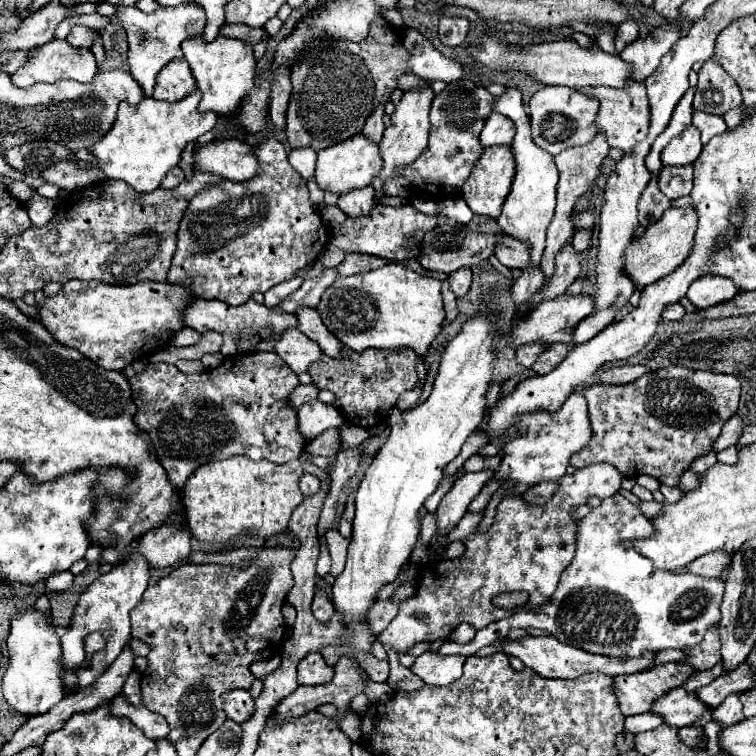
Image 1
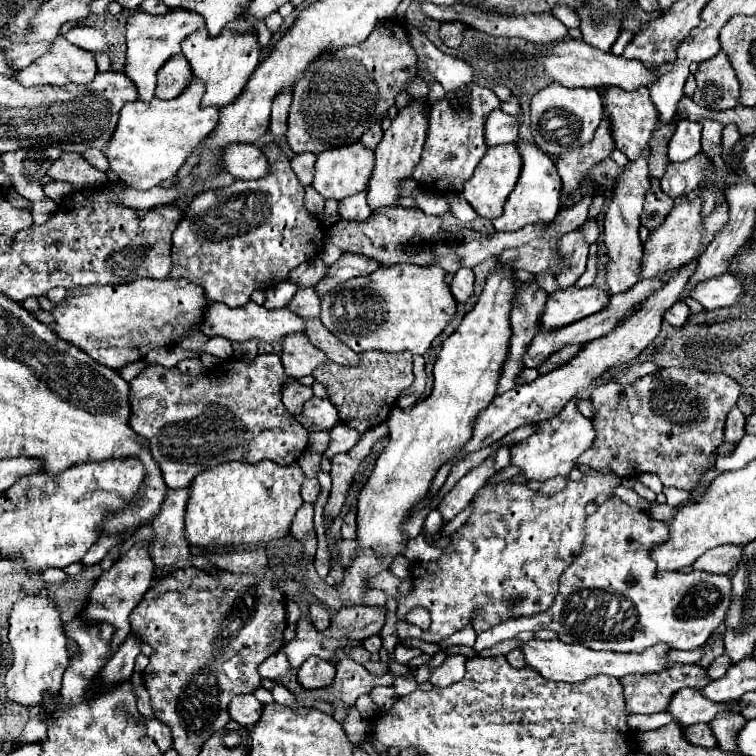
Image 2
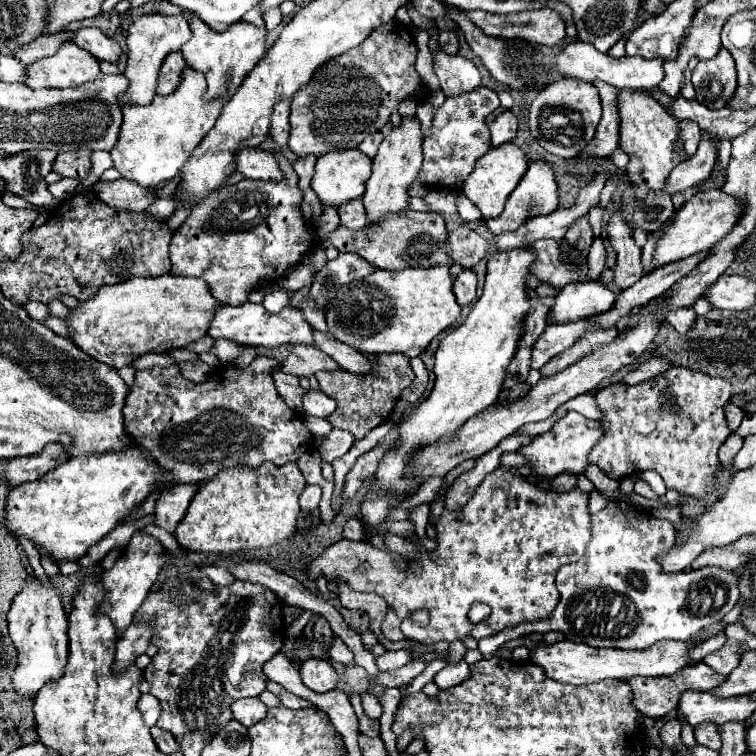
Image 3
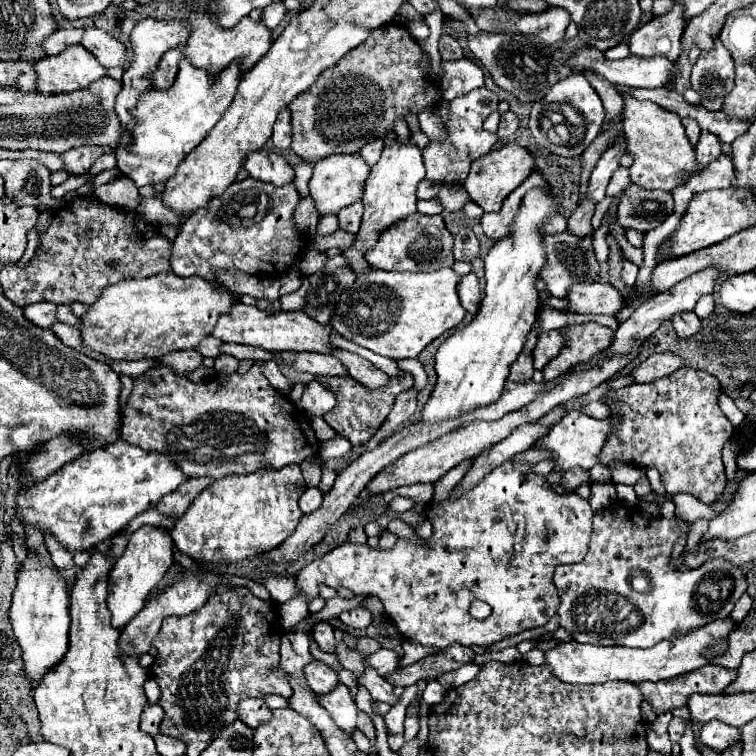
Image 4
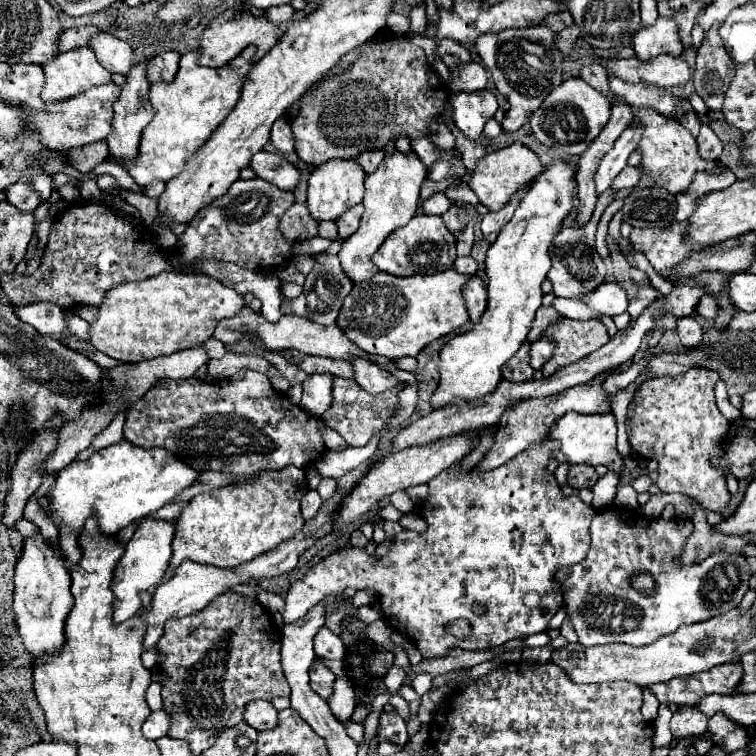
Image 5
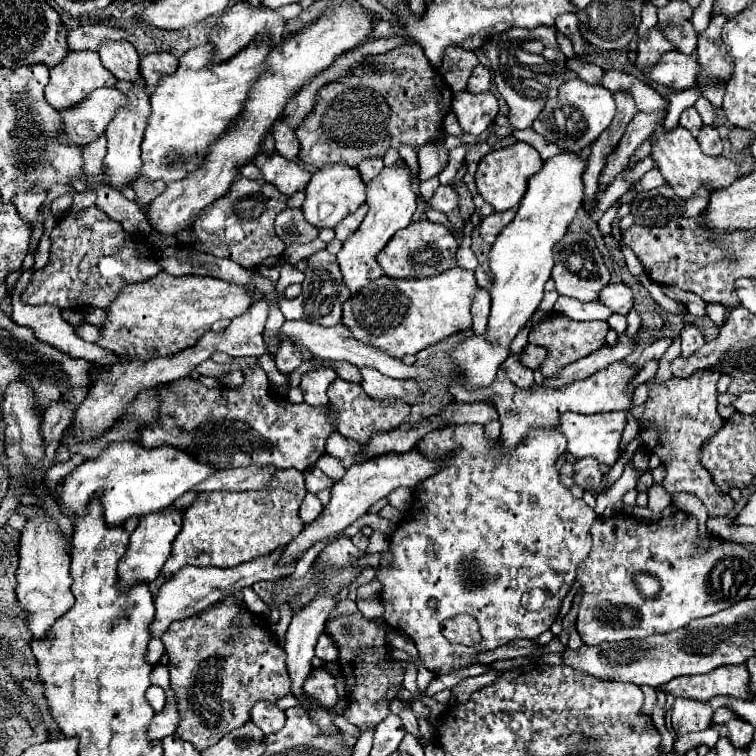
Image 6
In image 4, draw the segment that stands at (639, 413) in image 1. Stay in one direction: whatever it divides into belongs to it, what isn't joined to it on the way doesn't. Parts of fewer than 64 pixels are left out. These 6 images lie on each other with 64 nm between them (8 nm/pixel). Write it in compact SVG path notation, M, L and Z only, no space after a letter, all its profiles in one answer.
M680 368L648 384L632 384L620 390L608 390L606 396L616 400L610 408L612 434L608 436L598 460L604 466L624 462L636 468L658 468L668 494L686 492L704 504L720 498L726 476L720 452L724 442L734 434L734 426L722 414L718 398L720 380L692 368Z

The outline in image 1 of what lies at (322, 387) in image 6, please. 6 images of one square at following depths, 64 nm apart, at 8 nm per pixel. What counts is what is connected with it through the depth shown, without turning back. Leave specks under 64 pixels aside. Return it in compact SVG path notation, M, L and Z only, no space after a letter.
M320 400L308 402L298 408L298 430L310 442L312 438L320 436L328 428L342 426L344 418L340 410L322 404Z

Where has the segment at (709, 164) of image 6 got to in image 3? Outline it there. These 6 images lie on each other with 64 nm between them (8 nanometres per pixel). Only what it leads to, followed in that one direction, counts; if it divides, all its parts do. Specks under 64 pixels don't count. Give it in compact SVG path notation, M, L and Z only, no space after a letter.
M620 90L620 148L630 156L630 162L626 166L626 172L630 176L632 182L636 184L646 184L650 186L652 190L662 190L664 186L664 180L668 178L670 170L682 162L682 158L678 154L672 152L672 146L676 142L676 136L678 136L678 120L668 114L664 110L664 106L660 106L648 90Z

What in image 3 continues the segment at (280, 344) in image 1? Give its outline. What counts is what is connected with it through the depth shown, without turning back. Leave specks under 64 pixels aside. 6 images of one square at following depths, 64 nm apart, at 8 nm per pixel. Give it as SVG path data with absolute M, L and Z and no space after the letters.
M290 346L288 358L282 362L282 372L292 376L312 376L318 370L336 370L338 364L316 346Z

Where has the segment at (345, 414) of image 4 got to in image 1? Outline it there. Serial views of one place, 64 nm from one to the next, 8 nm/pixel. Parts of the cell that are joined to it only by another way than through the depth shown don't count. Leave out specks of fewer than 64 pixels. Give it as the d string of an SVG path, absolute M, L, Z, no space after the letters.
M344 346L344 354L340 358L328 358L328 354L322 354L320 362L314 362L308 368L308 374L318 388L326 388L336 394L350 424L372 428L384 424L388 420L388 412L396 406L398 396L416 386L418 360L420 354L414 350L364 350L356 354Z

